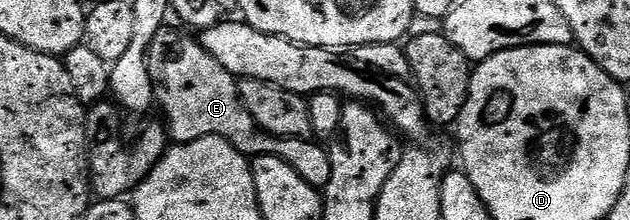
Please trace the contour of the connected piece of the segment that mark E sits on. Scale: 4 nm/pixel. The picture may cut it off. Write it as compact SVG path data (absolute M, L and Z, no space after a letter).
M163 29L151 43L149 51L151 81L154 83L154 98L157 106L162 106L166 114L168 135L175 144L191 143L209 135L218 135L227 139L241 155L257 157L271 155L280 157L308 185L324 189L332 181L332 161L330 151L308 139L282 139L278 135L270 135L244 109L242 98L238 92L239 80L212 53L202 48L197 38L189 39L178 31Z

